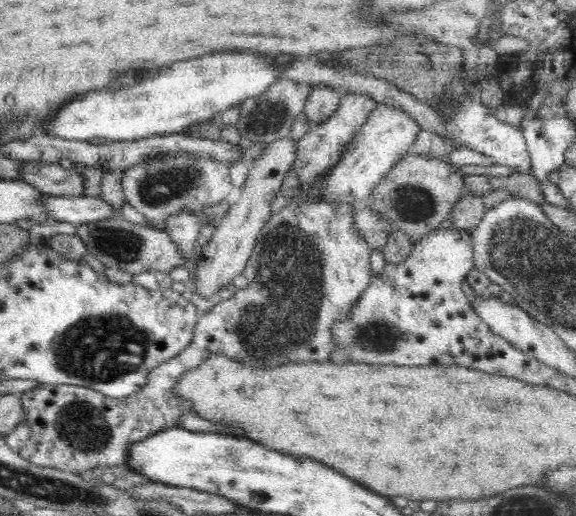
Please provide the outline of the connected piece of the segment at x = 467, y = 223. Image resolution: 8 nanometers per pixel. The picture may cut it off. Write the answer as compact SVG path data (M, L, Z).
M463 194L451 210L451 215L440 227L441 229L472 232L481 223L485 210L481 196Z

